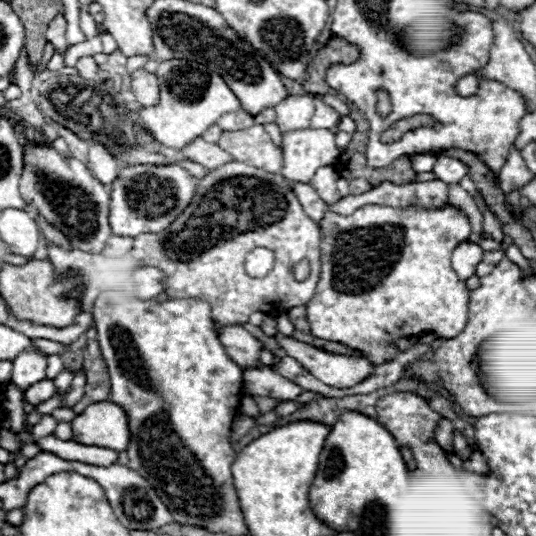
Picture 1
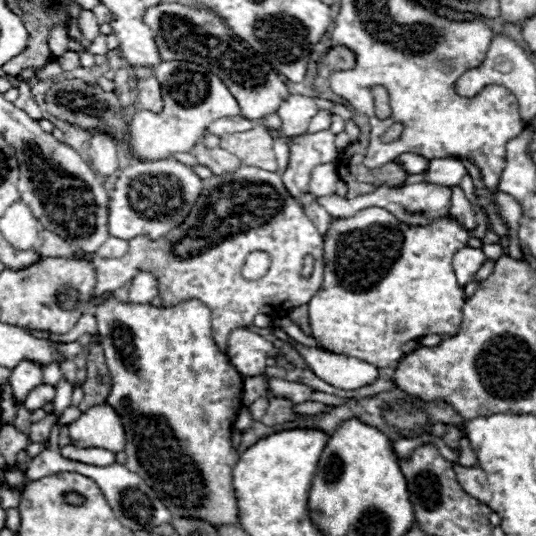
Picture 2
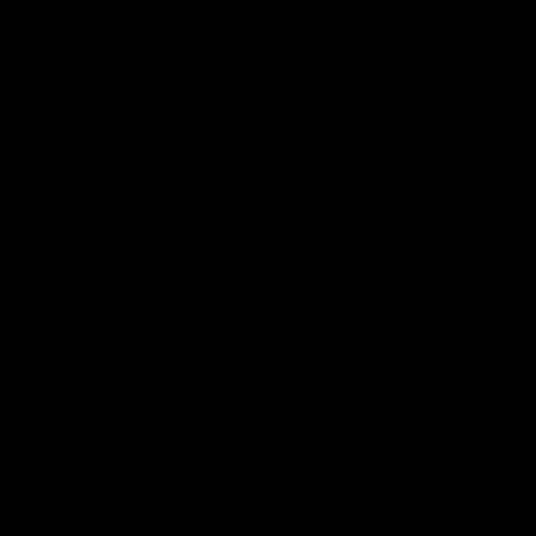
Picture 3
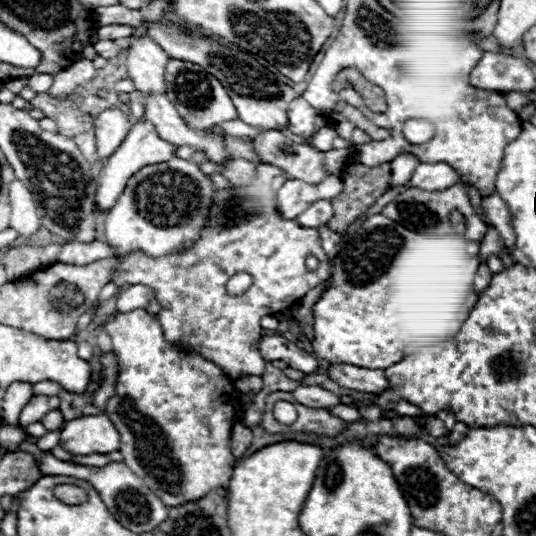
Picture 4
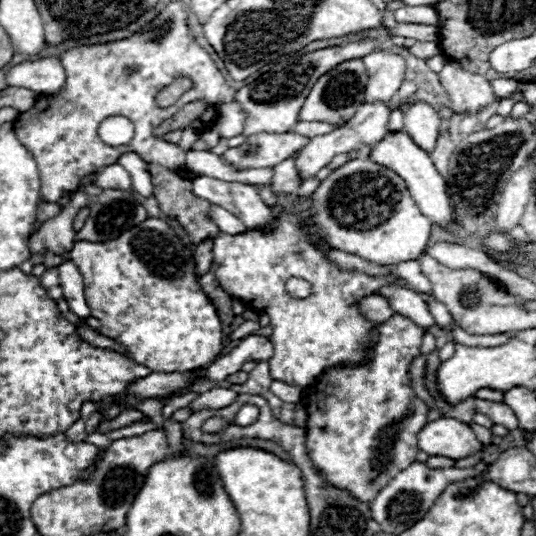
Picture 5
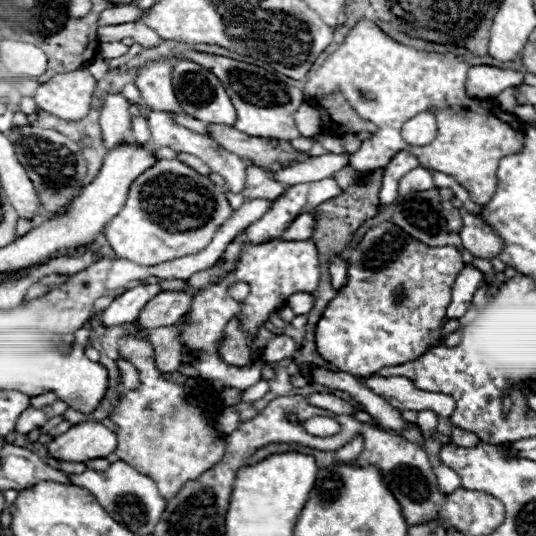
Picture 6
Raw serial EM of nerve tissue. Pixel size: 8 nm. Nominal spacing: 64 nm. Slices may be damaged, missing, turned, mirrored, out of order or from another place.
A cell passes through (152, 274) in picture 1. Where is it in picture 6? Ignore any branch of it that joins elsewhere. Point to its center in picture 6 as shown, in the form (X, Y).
(126, 308)

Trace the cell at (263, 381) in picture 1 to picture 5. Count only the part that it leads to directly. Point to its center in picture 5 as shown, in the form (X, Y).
(216, 398)

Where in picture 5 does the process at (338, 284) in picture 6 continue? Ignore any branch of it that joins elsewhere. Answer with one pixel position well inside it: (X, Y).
(203, 252)

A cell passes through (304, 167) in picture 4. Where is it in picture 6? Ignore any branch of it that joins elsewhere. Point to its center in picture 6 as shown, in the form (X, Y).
(265, 152)

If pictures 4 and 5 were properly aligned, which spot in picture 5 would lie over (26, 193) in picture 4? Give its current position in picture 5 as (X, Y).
(509, 193)

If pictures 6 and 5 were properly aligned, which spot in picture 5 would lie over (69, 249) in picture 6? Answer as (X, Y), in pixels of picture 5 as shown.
(466, 249)

